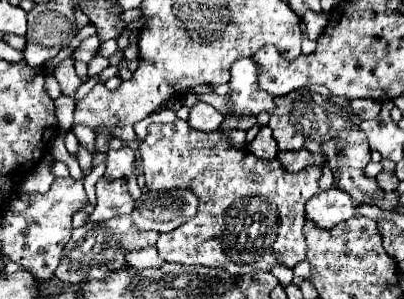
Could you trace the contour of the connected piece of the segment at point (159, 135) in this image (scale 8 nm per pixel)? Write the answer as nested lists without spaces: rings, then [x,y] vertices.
[[[188,121],[176,123],[152,123],[148,125],[148,135],[140,143],[144,179],[148,191],[160,191],[162,187],[188,189],[198,197],[198,213],[194,219],[176,227],[170,233],[160,233],[156,241],[158,255],[164,261],[174,261],[182,265],[202,265],[202,267],[220,267],[230,275],[270,271],[274,265],[294,267],[306,259],[306,241],[302,227],[306,223],[304,205],[310,197],[318,195],[320,169],[306,167],[298,173],[286,171],[278,159],[266,161],[250,153],[248,149],[234,149],[226,143],[220,131],[202,133],[190,129]]]

